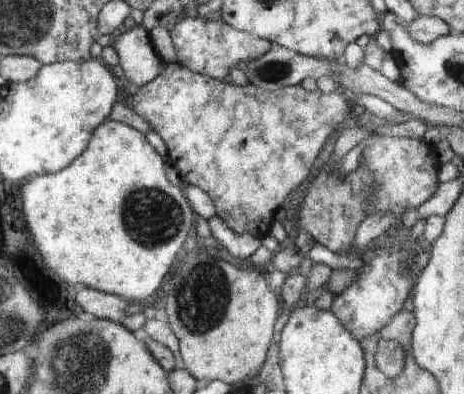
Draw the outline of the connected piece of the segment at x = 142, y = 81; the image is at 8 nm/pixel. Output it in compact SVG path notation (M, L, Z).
M143 26L122 31L113 43L130 94L155 79L166 68L167 63L156 54L150 42L149 31Z

